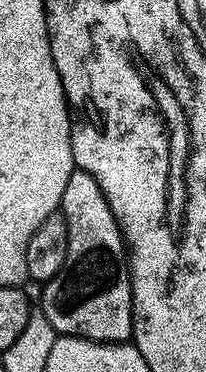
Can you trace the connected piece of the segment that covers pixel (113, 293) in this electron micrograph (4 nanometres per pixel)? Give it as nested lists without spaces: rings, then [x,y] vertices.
[[[88,172],[69,174],[61,213],[67,221],[68,250],[60,272],[44,283],[41,309],[45,318],[64,336],[80,336],[103,344],[132,339],[131,270],[123,230],[97,182]]]

